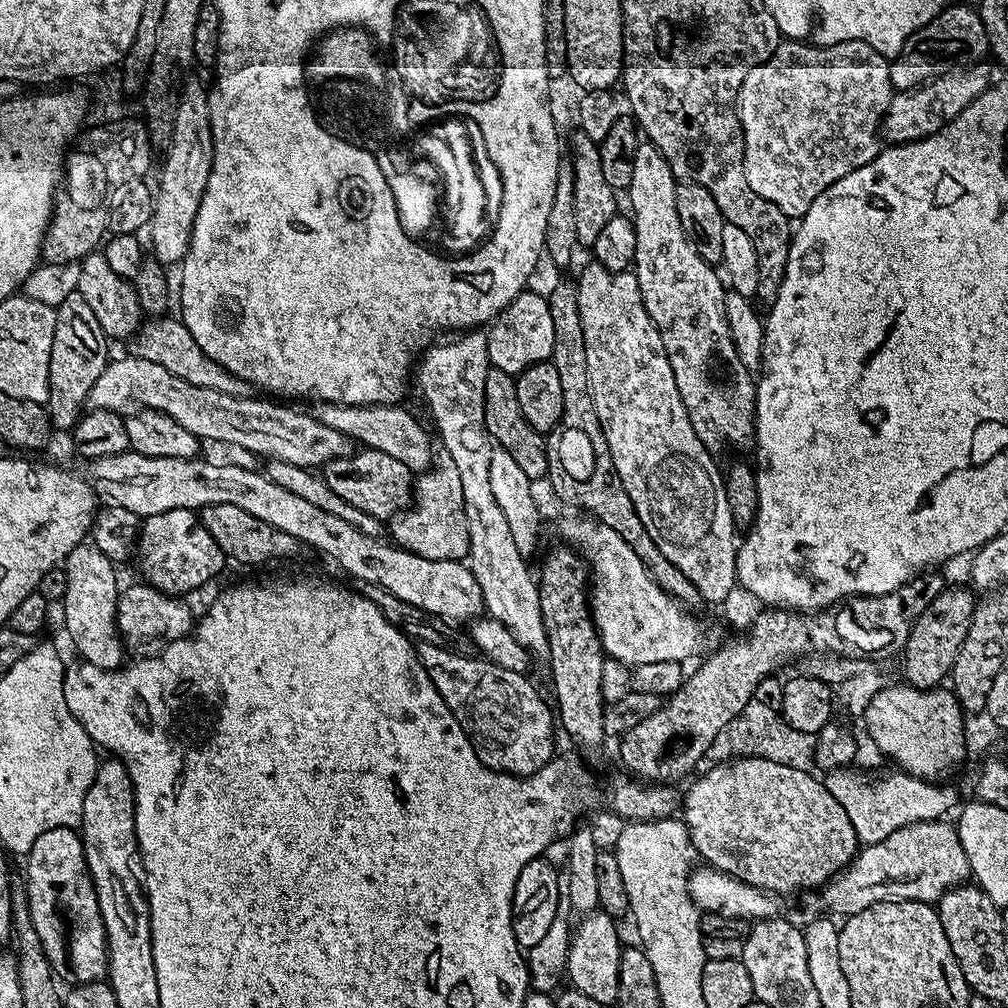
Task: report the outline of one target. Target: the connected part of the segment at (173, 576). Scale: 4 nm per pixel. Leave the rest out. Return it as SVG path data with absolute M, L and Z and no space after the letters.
M191 508L166 510L162 514L143 517L140 535L136 538L134 560L140 563L140 572L148 584L172 597L183 597L183 592L192 592L208 584L226 565L226 558L210 538L206 526Z

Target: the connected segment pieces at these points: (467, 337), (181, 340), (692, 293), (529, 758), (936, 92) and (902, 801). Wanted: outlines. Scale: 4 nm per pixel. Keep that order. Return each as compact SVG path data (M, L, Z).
M465 331L455 338L448 338L445 344L433 343L425 352L428 353L418 360L420 392L440 431L443 451L454 462L458 478L462 478L462 502L466 510L466 530L470 534L466 563L482 590L484 612L505 624L510 634L514 634L533 657L547 657L548 639L542 622L540 586L534 572L528 569L529 561L518 554L510 525L506 523L490 486L490 454L494 441L484 421L484 391L490 367L487 331Z
M165 314L159 318L145 319L137 328L136 335L131 337L131 355L146 358L146 362L158 362L158 366L170 370L174 378L182 378L182 382L190 382L190 386L219 390L220 393L231 396L249 395L250 386L245 380L230 374L230 370L218 366L218 362L214 362L214 358L207 356L202 346L198 346L198 342L194 342L194 334L186 330L183 320L179 318L171 320L170 317L171 315Z
M642 142L638 150L634 150L634 175L630 178L626 196L632 203L630 215L638 234L634 271L642 290L643 311L650 314L662 338L666 358L670 358L670 370L674 370L674 382L678 382L678 394L682 394L690 426L694 426L697 438L713 454L719 454L723 448L751 449L756 439L756 380L753 373L742 364L734 338L731 337L727 314L724 313L725 281L717 269L716 273L700 257L699 250L691 244L693 241L689 232L682 226L682 218L678 218L677 183L676 176L670 170L670 162L662 158L653 144Z
M422 644L415 645L416 657L422 662L422 666L426 670L426 674L430 678L430 682L434 682L434 686L438 690L438 694L442 694L442 698L446 702L446 706L454 714L454 718L462 726L464 733L470 738L470 742L474 746L474 750L478 754L478 758L488 768L493 768L495 772L508 772L512 776L530 776L533 772L537 772L542 766L546 766L552 759L552 724L554 728L554 714L540 697L540 692L527 679L529 678L523 672L515 672L514 670L506 670L506 666L498 666L492 660L485 660L479 655L463 656L460 652L451 652L451 647L441 646L438 644Z
M972 62L967 66L960 66L957 72L941 71L930 80L917 83L914 88L897 91L888 103L888 112L884 116L882 136L889 145L913 144L946 126L957 116L962 114L970 102L989 88L994 75L987 68L987 63Z
M850 768L831 770L823 777L823 781L830 794L841 803L849 815L851 825L855 828L856 839L861 845L880 842L894 834L895 830L918 821L943 819L962 802L956 787L940 788L941 785L937 783L918 779L902 771L894 772L894 775L876 782L868 782Z

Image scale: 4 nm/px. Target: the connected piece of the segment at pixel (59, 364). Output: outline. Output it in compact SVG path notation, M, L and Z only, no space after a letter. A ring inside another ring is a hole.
M72 292L55 310L54 346L50 346L50 382L46 407L53 429L71 430L82 415L94 382L98 382L102 370L108 365L109 341L98 326L98 318L94 318L94 310L86 306L86 298L82 298L80 292Z

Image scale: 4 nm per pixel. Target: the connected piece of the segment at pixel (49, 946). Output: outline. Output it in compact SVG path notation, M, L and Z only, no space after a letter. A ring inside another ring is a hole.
M76 828L46 830L34 842L26 863L29 914L53 973L68 986L104 980L108 975L106 930L79 831Z

